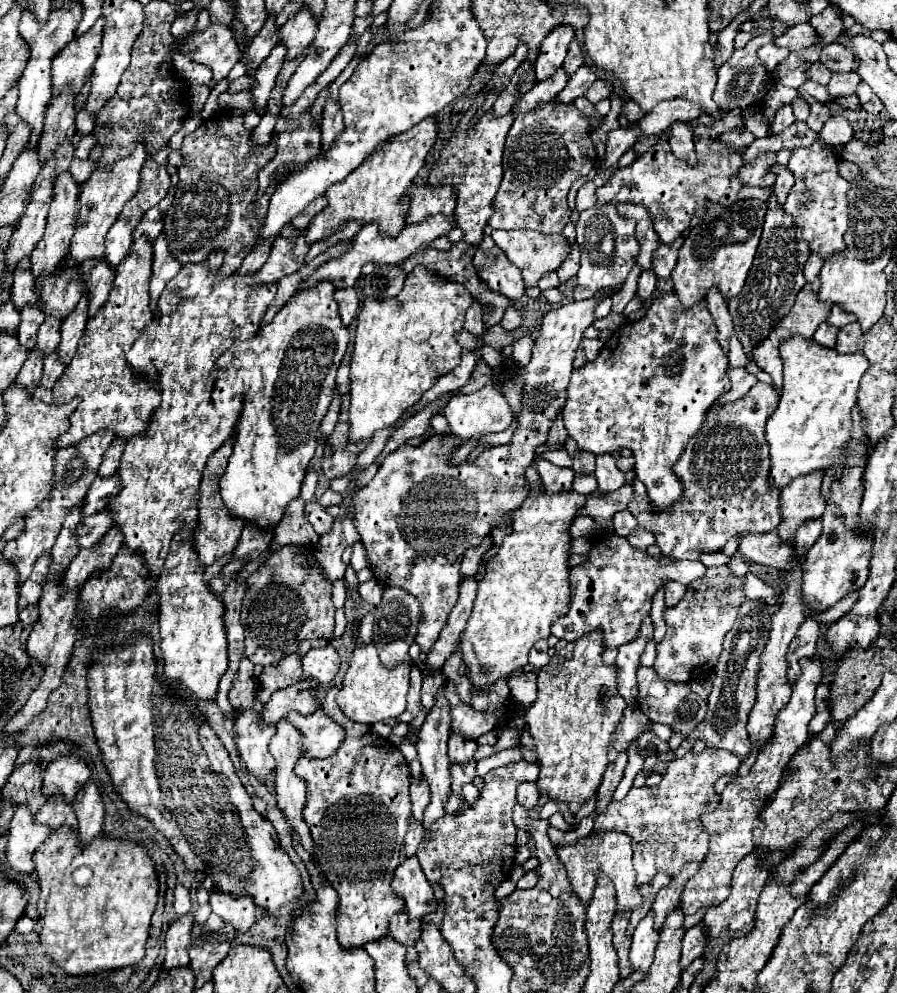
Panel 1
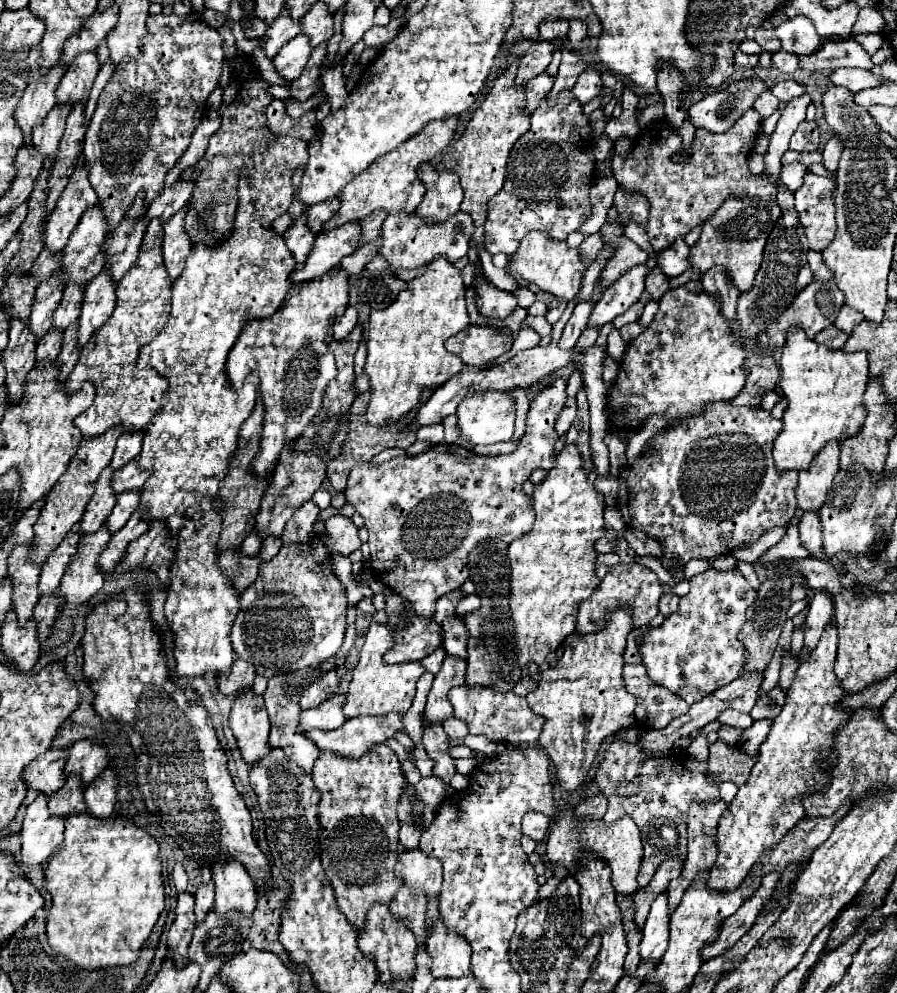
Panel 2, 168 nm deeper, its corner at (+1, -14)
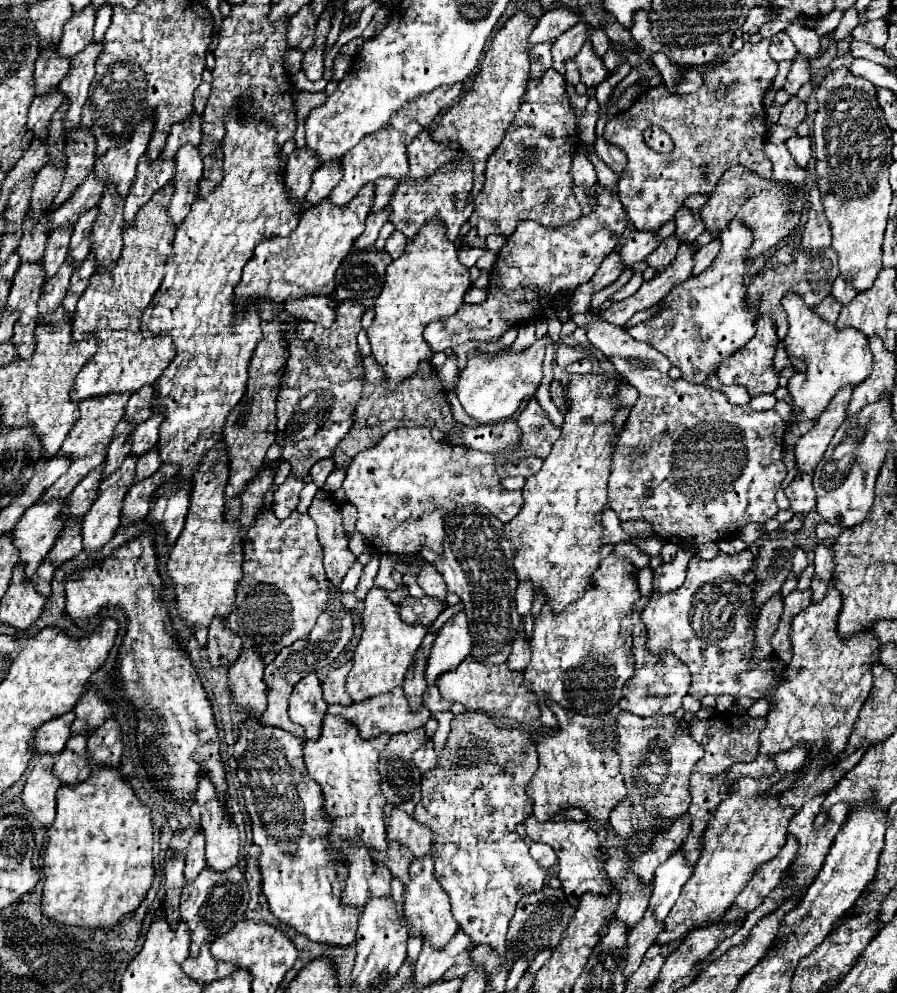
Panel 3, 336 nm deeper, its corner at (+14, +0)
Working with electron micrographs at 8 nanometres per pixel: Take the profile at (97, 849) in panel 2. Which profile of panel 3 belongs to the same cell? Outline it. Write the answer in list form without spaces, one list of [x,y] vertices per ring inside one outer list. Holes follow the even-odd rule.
[[[101,769],[101,773],[91,773],[87,781],[83,781],[83,785],[77,785],[77,789],[59,789],[57,791],[57,817],[51,823],[51,827],[47,829],[47,847],[43,853],[43,875],[45,875],[45,883],[43,883],[43,897],[41,897],[41,913],[61,925],[67,927],[83,927],[83,929],[113,929],[125,915],[133,913],[141,901],[145,899],[147,891],[151,889],[153,883],[153,857],[151,857],[151,849],[153,849],[153,827],[151,827],[151,811],[149,807],[145,807],[143,803],[139,803],[139,799],[133,795],[133,789],[123,781],[121,773],[117,769]]]

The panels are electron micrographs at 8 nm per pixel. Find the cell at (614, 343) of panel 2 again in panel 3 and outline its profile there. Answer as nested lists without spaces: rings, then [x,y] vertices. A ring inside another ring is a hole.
[[[573,313],[571,317],[579,327],[587,325],[591,345],[607,355],[615,369],[639,391],[639,399],[633,405],[625,427],[617,435],[617,445],[611,459],[609,505],[617,517],[643,519],[653,525],[655,535],[663,541],[689,547],[733,537],[751,521],[765,523],[775,517],[779,511],[775,505],[775,493],[787,477],[787,467],[781,459],[785,449],[785,421],[775,413],[775,409],[753,411],[749,405],[731,405],[717,389],[693,385],[685,379],[671,381],[667,375],[671,367],[669,359],[665,359],[665,355],[655,351],[651,345],[635,341],[627,329],[601,323],[593,317],[593,313]]]

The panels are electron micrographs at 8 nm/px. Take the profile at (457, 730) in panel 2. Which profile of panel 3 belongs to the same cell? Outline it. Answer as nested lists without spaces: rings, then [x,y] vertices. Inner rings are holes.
[[[433,685],[433,689],[427,689],[427,691],[425,691],[423,701],[425,701],[425,707],[427,707],[431,713],[441,713],[441,711],[449,711],[449,709],[451,709],[451,703],[441,699],[439,689],[437,689],[435,685]]]

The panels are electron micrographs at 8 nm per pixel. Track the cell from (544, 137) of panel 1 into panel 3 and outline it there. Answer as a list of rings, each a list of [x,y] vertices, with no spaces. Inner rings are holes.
[[[547,69],[541,79],[529,81],[521,107],[501,145],[489,155],[485,185],[475,197],[469,225],[477,229],[479,237],[509,237],[521,219],[533,219],[545,227],[565,227],[569,221],[581,217],[581,205],[573,195],[573,181],[569,175],[577,147],[577,115],[569,103],[565,77],[555,69]]]

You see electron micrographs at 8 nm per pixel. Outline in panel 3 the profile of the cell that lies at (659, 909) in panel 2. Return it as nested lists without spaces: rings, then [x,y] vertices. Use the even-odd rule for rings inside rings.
[[[681,851],[673,853],[665,863],[657,867],[649,893],[649,907],[655,913],[655,921],[663,921],[667,917],[673,901],[677,901],[679,891],[691,873],[693,865],[687,865],[687,861],[683,861]]]

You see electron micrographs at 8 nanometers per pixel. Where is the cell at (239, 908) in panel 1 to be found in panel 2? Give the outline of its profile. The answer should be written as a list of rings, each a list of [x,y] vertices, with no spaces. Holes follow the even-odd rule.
[[[230,859],[230,863],[214,863],[212,879],[216,885],[214,911],[218,915],[226,915],[228,911],[240,911],[244,915],[254,913],[258,893],[242,863],[236,859]]]

